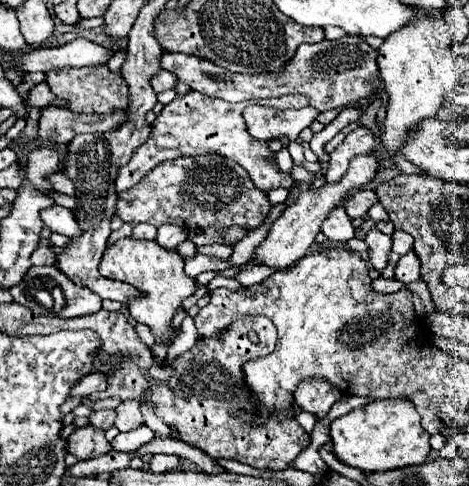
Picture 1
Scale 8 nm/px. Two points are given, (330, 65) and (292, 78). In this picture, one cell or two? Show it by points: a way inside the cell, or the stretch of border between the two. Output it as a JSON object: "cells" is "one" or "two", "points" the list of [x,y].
{"cells":"one","points":[[310,71]]}

